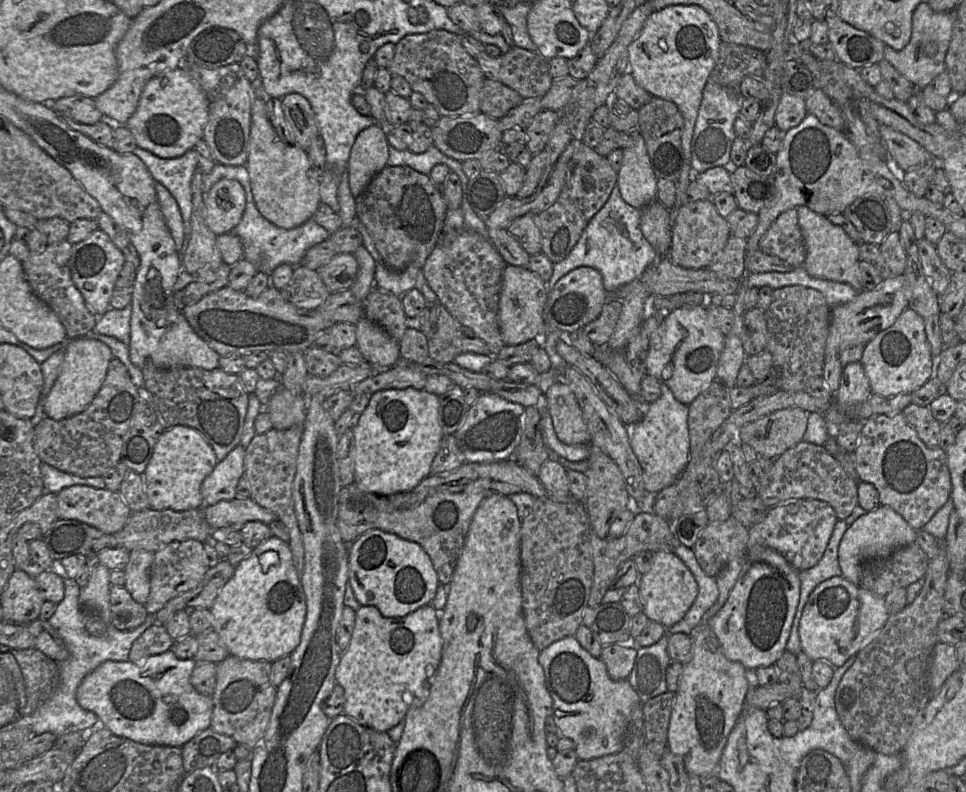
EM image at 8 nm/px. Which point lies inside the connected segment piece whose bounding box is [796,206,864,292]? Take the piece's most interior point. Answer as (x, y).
(831, 254)

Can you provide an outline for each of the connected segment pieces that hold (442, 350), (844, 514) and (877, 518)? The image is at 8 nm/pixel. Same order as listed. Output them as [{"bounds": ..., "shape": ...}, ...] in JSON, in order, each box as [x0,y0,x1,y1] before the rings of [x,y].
[{"bounds":[428,306,490,363],"shape":[[[440,306],[437,328],[428,339],[428,356],[440,363],[450,363],[462,353],[490,355],[487,344],[472,329],[462,325]]]},{"bounds":[755,441,858,520],"shape":[[[800,441],[774,460],[769,484],[755,495],[767,508],[792,499],[825,501],[834,509],[838,520],[845,520],[858,505],[857,483],[824,446]]]},{"bounds":[839,505,916,584],"shape":[[[879,505],[860,516],[848,526],[839,545],[839,565],[842,575],[849,582],[860,584],[860,571],[864,562],[889,557],[896,549],[916,540],[916,530],[895,510]]]}]

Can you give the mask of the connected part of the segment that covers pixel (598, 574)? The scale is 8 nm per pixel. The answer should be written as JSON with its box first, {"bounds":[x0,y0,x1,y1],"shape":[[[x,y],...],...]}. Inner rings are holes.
{"bounds":[588,512,681,607],"shape":[[[644,512],[637,514],[625,533],[616,539],[599,538],[591,529],[590,543],[594,578],[588,600],[589,607],[596,607],[601,604],[602,598],[609,590],[614,577],[625,561],[633,559],[636,554],[642,551],[674,553],[675,549],[681,545],[675,533],[672,532],[668,519],[659,517],[654,513]]]}

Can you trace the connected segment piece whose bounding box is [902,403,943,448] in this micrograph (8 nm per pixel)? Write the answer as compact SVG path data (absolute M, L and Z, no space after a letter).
M911 403L902 411L902 414L926 446L939 447L940 429L943 424L934 418L929 406Z

